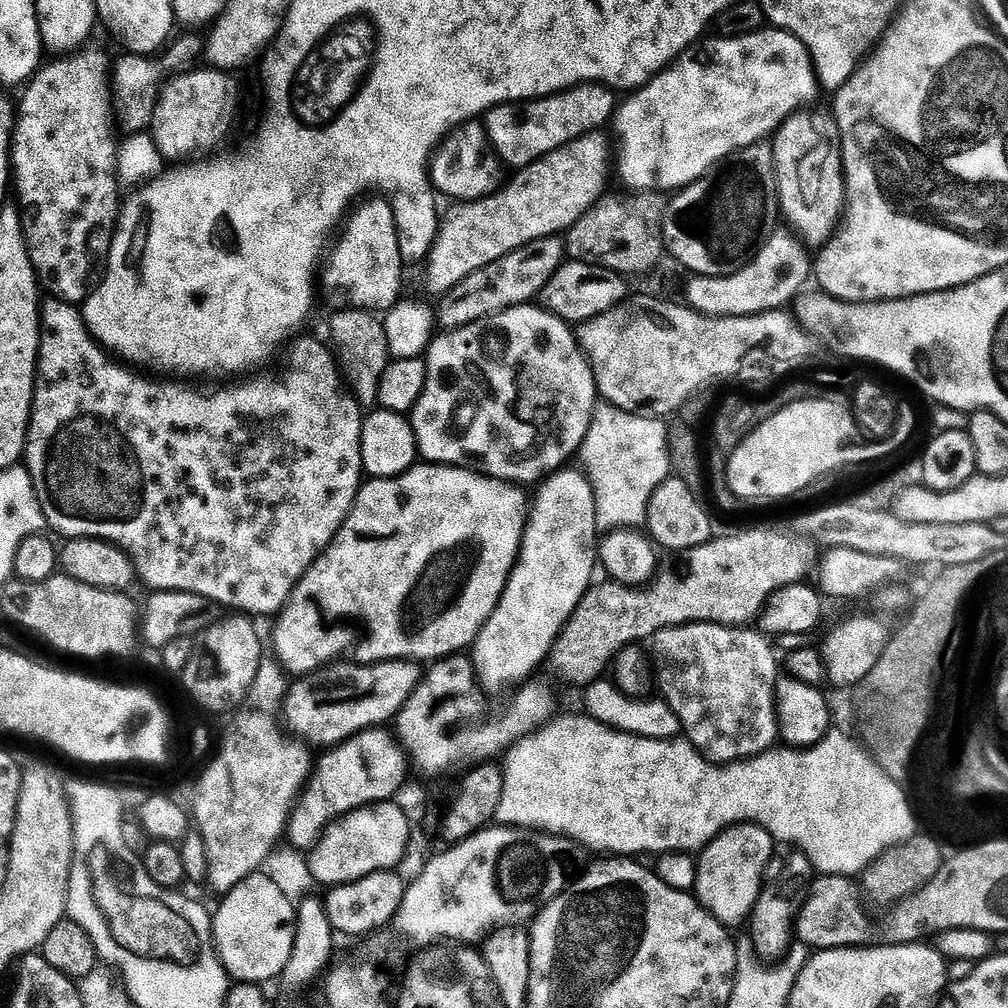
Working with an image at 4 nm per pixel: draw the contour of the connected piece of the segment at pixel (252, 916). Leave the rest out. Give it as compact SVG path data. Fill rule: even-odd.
M244 879L221 899L220 908L212 916L213 943L231 979L266 984L266 981L283 975L288 960L252 960L252 952L256 952L256 944L260 944L256 936L264 936L264 932L268 932L268 928L264 928L264 912L256 912L256 908L272 908L268 900L280 900L283 894L272 880L268 884L248 884ZM236 932L240 932L240 940L236 940Z

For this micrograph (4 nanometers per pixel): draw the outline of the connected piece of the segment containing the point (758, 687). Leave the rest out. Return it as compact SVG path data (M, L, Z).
M714 623L683 624L678 627L668 627L658 631L653 636L650 647L654 650L654 674L658 676L658 682L664 695L663 699L673 709L680 719L681 729L685 737L692 741L696 748L699 748L705 756L715 763L729 764L742 759L751 759L756 755L769 751L779 739L779 728L776 718L776 682L780 677L780 670L776 662L776 656L770 646L771 641L759 631L752 628L731 626Z

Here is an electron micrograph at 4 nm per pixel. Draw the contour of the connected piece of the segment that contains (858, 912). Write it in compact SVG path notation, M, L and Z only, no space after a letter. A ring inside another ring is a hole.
M850 876L815 877L816 885L809 887L806 899L797 917L796 931L801 945L812 950L864 946L868 940L868 920L864 917L864 904L856 893L856 880Z

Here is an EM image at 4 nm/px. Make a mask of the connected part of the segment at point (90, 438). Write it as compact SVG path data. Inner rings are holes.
M48 298L40 305L40 353L36 359L36 389L34 390L34 398L32 399L32 417L28 423L28 442L24 446L23 459L26 461L26 467L32 485L36 491L36 497L40 500L40 509L44 511L44 518L49 529L57 528L61 532L61 537L71 538L73 536L93 536L95 540L107 540L109 544L115 544L117 548L124 549L132 560L132 565L136 568L136 575L141 581L145 580L149 584L150 589L156 592L187 592L190 595L201 596L207 602L213 605L221 604L224 608L237 608L237 613L247 614L249 617L256 616L272 616L284 611L284 607L288 605L288 599L292 597L292 592L296 589L296 584L303 576L308 573L310 566L318 557L324 553L329 542L331 542L338 530L346 522L346 518L350 514L352 504L356 501L356 494L362 487L362 454L360 453L360 439L362 438L362 430L364 429L365 417L362 413L360 404L357 403L355 396L350 391L349 385L346 383L345 377L342 375L341 369L338 367L337 357L331 351L329 353L316 340L310 340L304 343L300 348L300 372L292 372L285 378L284 384L280 380L260 380L248 386L242 386L234 389L232 392L220 392L216 396L202 396L198 392L194 392L188 388L182 388L176 382L168 382L164 386L160 384L151 384L148 380L139 380L123 363L117 362L105 349L96 343L96 339L92 337L92 333L88 331L86 322L84 321L81 309L75 304L67 304L64 300Z

